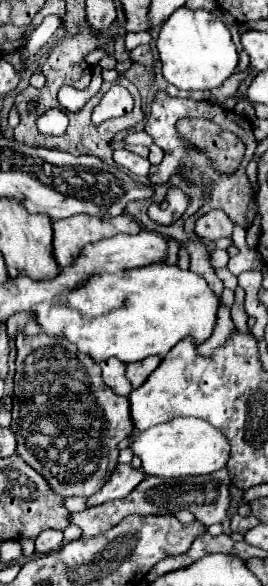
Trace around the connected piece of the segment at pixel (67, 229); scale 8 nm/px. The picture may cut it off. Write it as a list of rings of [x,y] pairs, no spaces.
[[[72,216],[54,222],[54,258],[64,268],[70,266],[86,244],[94,244],[116,234],[138,234],[138,222],[128,216],[96,218],[96,216]]]

